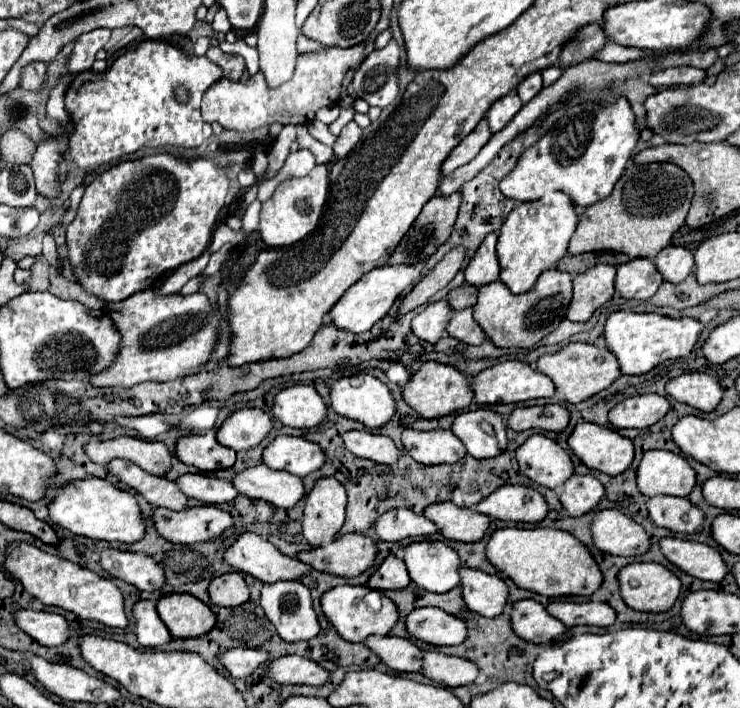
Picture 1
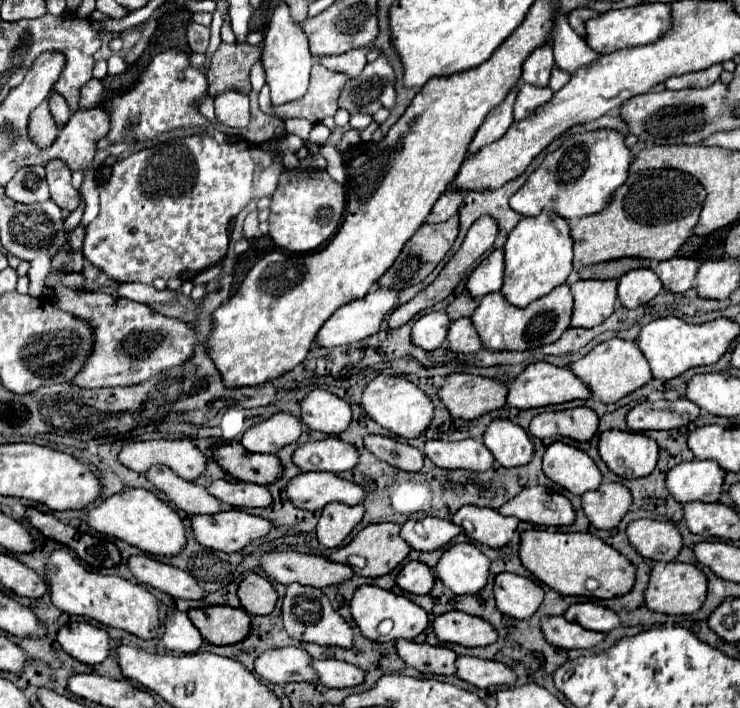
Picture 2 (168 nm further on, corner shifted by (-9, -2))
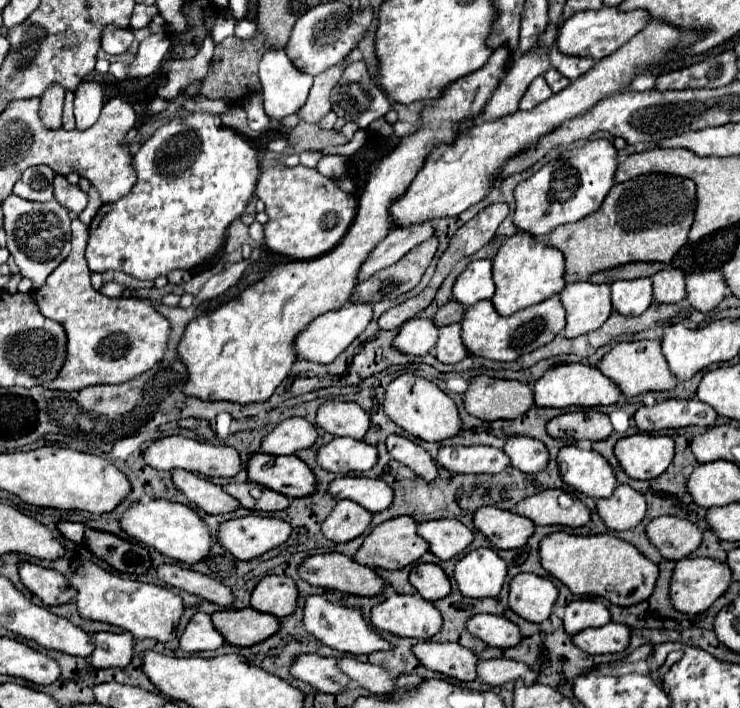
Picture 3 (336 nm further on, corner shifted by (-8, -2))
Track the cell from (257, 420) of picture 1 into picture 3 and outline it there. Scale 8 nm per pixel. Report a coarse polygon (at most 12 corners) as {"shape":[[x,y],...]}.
{"shape":[[305,418],[279,422],[261,452],[281,456],[309,448],[317,438]]}

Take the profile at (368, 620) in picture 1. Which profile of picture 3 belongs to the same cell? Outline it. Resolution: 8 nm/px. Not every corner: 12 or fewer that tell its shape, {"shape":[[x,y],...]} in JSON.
{"shape":[[391,594],[371,608],[371,624],[429,640],[441,614],[421,596]]}

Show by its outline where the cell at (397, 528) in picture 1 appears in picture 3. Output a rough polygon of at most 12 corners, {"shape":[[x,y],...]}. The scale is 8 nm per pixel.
{"shape":[[459,520],[423,522],[417,536],[439,560],[453,558],[473,540]]}

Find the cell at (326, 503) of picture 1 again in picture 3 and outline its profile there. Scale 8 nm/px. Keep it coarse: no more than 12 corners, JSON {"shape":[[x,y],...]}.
{"shape":[[339,500],[321,532],[349,542],[371,522],[371,512]]}

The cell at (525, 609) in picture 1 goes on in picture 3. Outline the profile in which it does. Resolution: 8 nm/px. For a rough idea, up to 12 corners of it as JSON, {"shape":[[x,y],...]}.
{"shape":[[609,622],[581,630],[573,644],[587,654],[623,652],[629,628]]}

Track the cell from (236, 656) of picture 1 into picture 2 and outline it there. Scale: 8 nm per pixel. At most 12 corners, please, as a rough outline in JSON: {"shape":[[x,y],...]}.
{"shape":[[298,646],[264,652],[254,670],[270,682],[318,682]]}

